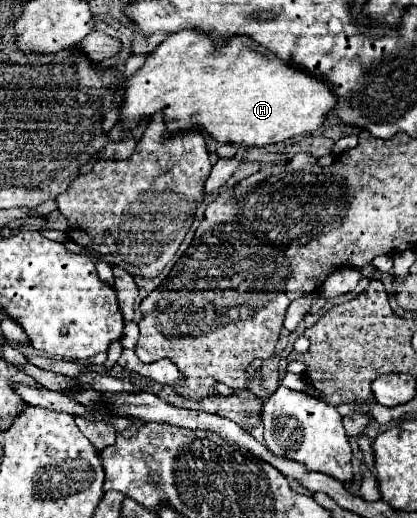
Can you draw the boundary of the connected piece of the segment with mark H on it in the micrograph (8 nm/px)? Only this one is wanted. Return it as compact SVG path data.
M197 29L169 35L157 49L151 51L137 75L127 79L125 83L121 107L125 129L133 129L143 115L151 117L153 113L163 109L169 131L175 133L197 127L201 131L207 131L217 141L231 141L235 145L263 147L269 143L285 141L293 135L317 131L327 119L329 111L333 111L333 107L337 105L331 85L319 75L309 75L305 69L293 67L283 59L277 59L277 55L261 53L259 49L261 47L253 43L253 39L243 35L231 35L221 45L215 45L211 35L205 35L205 31Z

